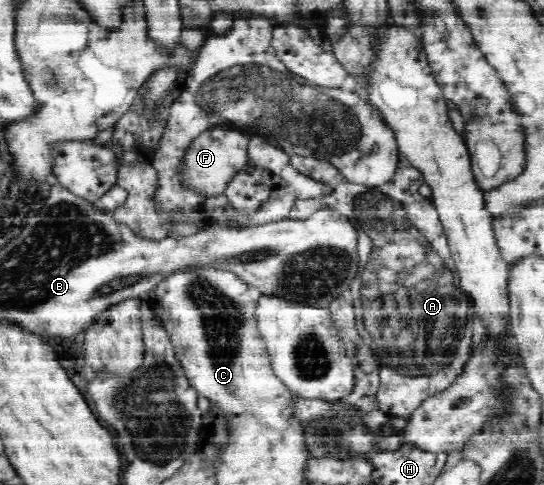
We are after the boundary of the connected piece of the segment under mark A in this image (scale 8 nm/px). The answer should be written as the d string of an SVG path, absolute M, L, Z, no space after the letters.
M290 155L290 158L294 168L327 188L332 195L297 199L289 217L304 220L316 210L328 207L344 215L358 233L359 269L349 286L352 296L348 296L348 300L352 300L352 308L356 308L355 328L364 340L368 340L368 348L372 348L372 356L376 356L380 368L382 386L377 392L380 410L390 417L410 418L424 404L424 400L447 391L463 376L468 364L471 364L473 349L477 348L479 340L472 297L458 286L457 262L452 258L440 213L433 200L422 196L418 190L425 182L423 174L399 158L398 169L388 182L368 187L350 182L329 161L302 155Z

